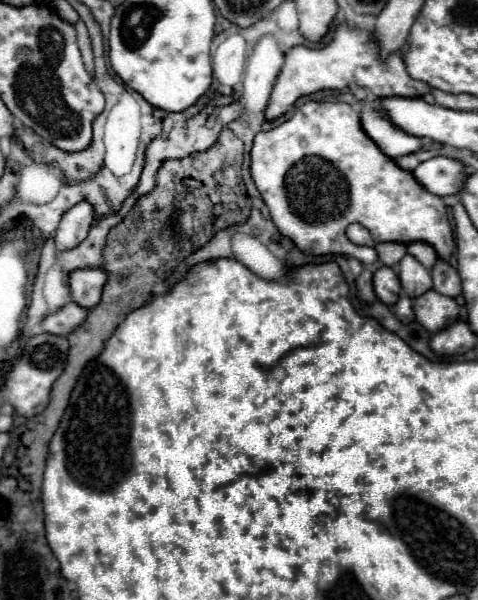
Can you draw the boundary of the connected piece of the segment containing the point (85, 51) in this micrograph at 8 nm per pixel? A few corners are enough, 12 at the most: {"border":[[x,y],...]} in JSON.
{"border":[[84,21],[76,27],[78,47],[86,69],[94,71],[92,45]]}

